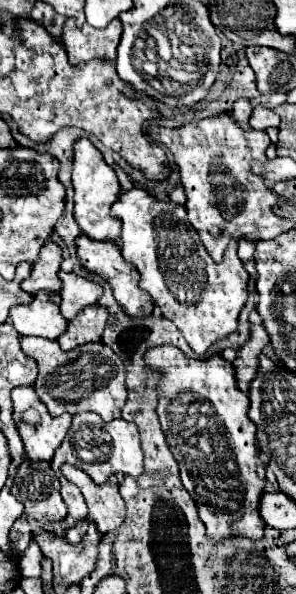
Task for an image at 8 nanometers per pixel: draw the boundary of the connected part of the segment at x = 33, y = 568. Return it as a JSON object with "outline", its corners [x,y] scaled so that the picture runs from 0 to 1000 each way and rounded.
{"outline":[[[108,907],[95,923],[71,934],[71,944],[61,949],[71,970],[132,973],[142,965],[142,938],[132,919]]]}

